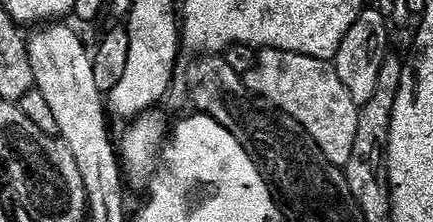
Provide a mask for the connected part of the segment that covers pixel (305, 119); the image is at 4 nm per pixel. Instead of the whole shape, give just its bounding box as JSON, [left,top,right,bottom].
[243,50,360,168]

